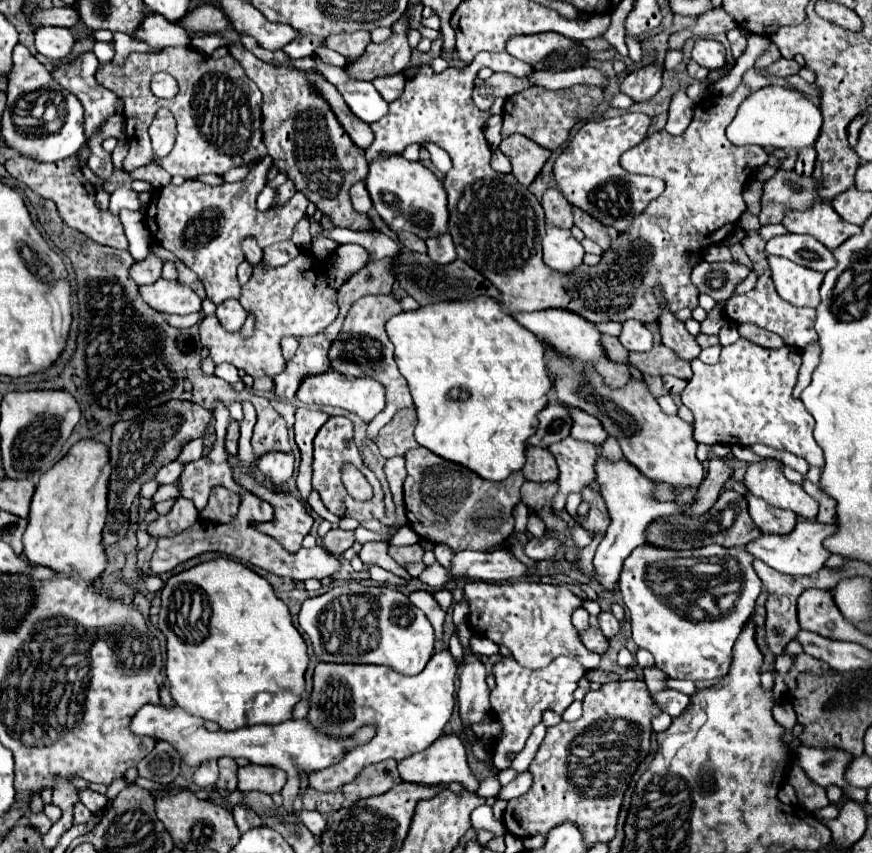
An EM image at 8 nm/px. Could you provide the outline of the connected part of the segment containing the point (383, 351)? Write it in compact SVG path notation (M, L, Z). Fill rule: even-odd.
M384 294L384 296L362 296L348 312L342 332L334 340L330 348L330 362L332 368L346 374L346 376L368 376L376 378L378 382L384 384L388 390L388 404L386 408L368 424L368 438L374 438L382 426L386 426L392 416L402 410L402 408L412 408L412 396L408 392L408 384L404 376L398 372L396 360L394 360L394 346L386 336L384 324L402 312L400 300L394 294Z

